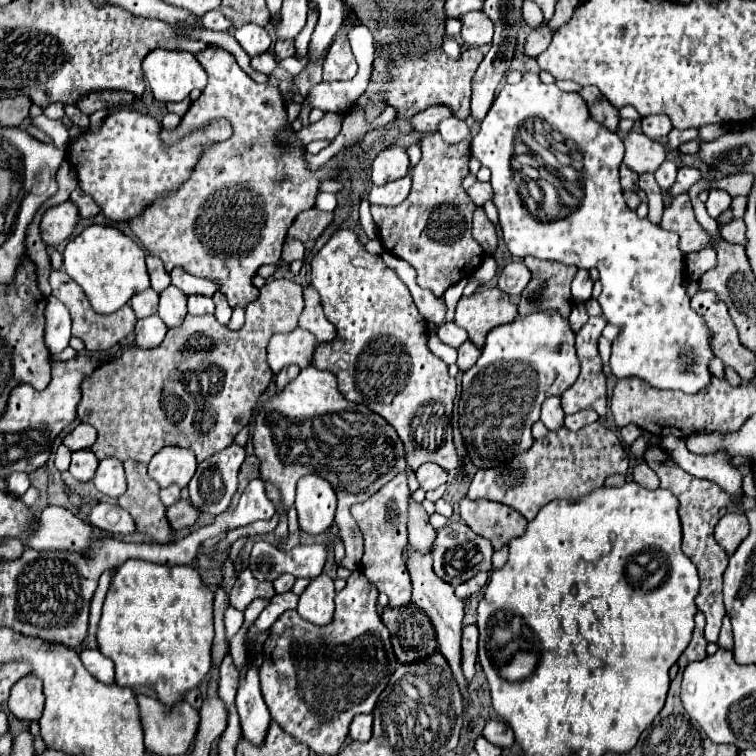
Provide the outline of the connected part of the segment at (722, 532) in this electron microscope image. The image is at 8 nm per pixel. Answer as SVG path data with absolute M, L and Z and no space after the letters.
M727 513L715 525L715 539L729 555L737 551L747 533L749 533L749 523L743 513Z

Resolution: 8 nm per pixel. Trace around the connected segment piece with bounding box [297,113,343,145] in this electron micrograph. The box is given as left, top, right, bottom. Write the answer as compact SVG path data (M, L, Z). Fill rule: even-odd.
M325 113L325 117L321 121L303 127L297 135L305 145L315 141L315 139L329 139L331 141L339 135L341 121L343 121L343 117L339 113Z

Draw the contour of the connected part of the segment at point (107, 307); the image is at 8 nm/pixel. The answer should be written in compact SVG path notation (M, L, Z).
M91 225L73 237L63 251L63 269L77 281L97 313L115 313L135 293L149 287L145 251L115 227Z

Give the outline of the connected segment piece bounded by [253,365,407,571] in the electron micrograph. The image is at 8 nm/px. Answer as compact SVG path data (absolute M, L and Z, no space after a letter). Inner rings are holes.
M309 365L301 369L301 373L287 383L283 391L259 405L253 429L253 447L261 463L261 477L279 485L287 509L295 501L295 483L301 477L315 473L333 485L339 499L335 525L339 529L339 539L345 545L341 567L349 571L359 569L363 537L349 511L355 503L367 501L399 471L407 471L405 449L395 429L365 405L347 401L339 393L331 371L321 371Z

